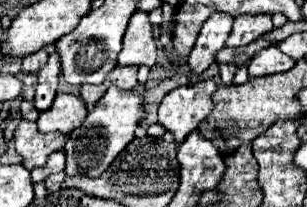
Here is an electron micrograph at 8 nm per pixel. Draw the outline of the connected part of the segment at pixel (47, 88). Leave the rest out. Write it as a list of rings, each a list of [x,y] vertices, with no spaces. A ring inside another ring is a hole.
[[[51,52],[49,62],[37,74],[39,82],[37,82],[33,106],[39,112],[49,110],[49,106],[53,104],[53,98],[55,98],[55,92],[57,92],[57,84],[59,84],[59,74],[61,74],[61,70],[59,70],[59,62],[57,62],[57,54]]]

